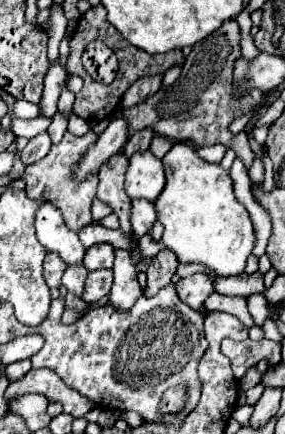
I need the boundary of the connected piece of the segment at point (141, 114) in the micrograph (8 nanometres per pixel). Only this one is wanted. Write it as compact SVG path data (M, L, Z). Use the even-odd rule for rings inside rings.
M235 20L223 22L219 30L199 40L193 46L191 54L185 58L177 86L167 86L157 94L149 96L145 102L127 108L129 126L133 126L133 132L151 128L155 130L157 136L165 136L175 142L191 142L195 146L223 144L227 148L235 148L237 156L243 160L245 168L249 170L253 164L253 154L249 152L247 138L235 138L235 134L229 132L229 124L233 118L253 110L261 98L261 92L249 90L239 98L233 96L235 94L233 68L235 62L241 58L239 40L241 40L241 32Z

